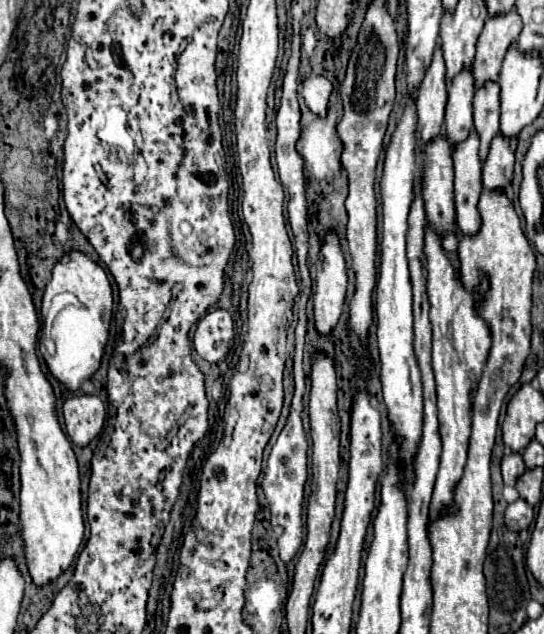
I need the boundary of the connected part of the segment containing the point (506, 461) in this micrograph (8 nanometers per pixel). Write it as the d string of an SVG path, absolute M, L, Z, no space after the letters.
M508 452L508 454L502 458L502 476L504 476L504 484L506 484L506 486L514 486L524 472L526 472L526 466L524 466L522 454Z

